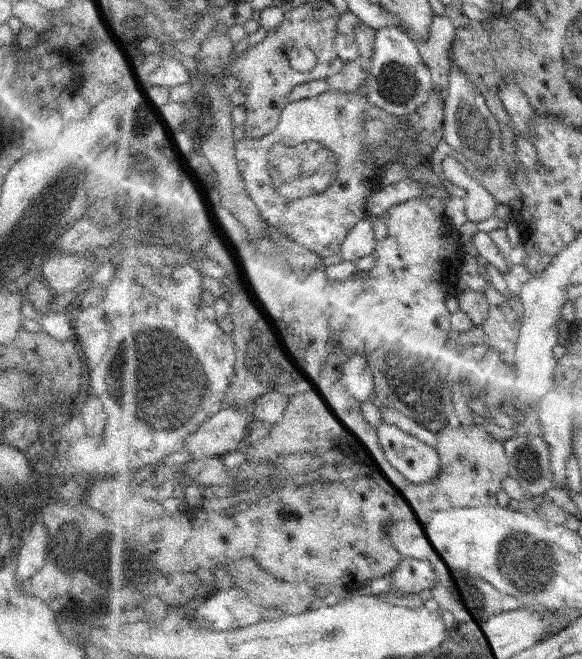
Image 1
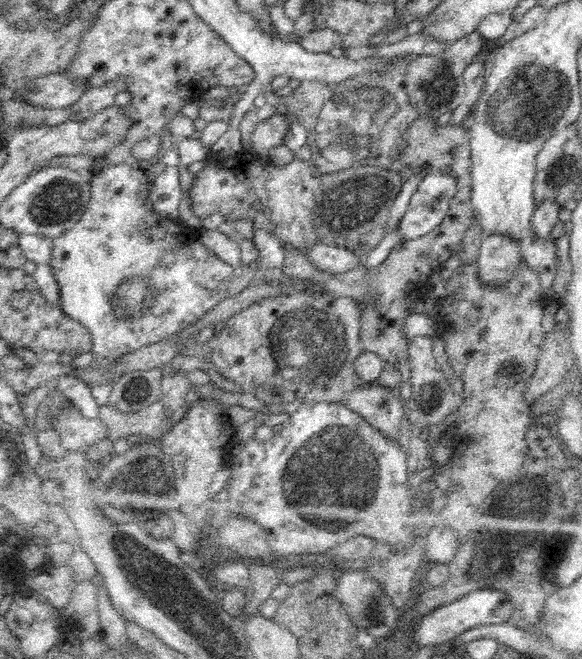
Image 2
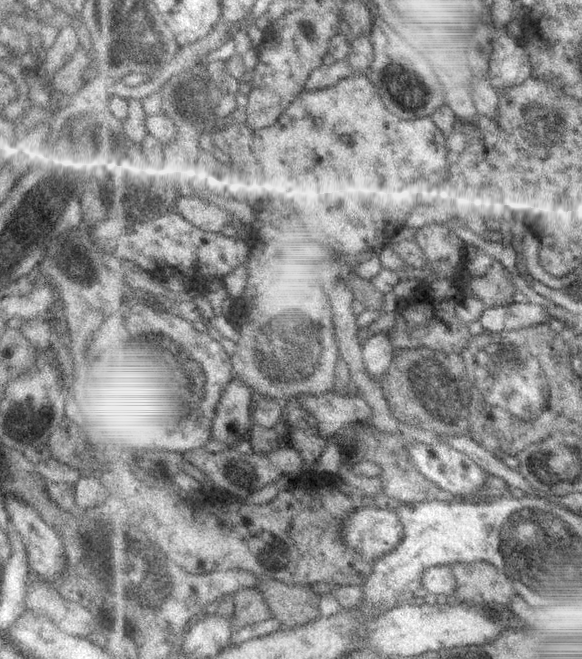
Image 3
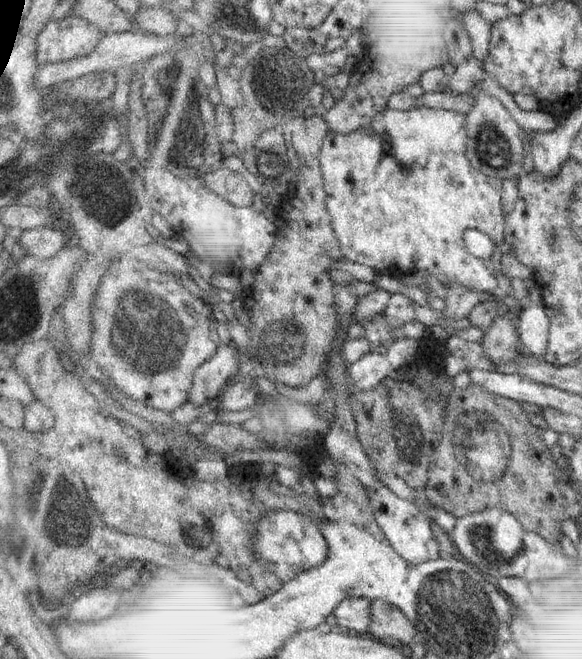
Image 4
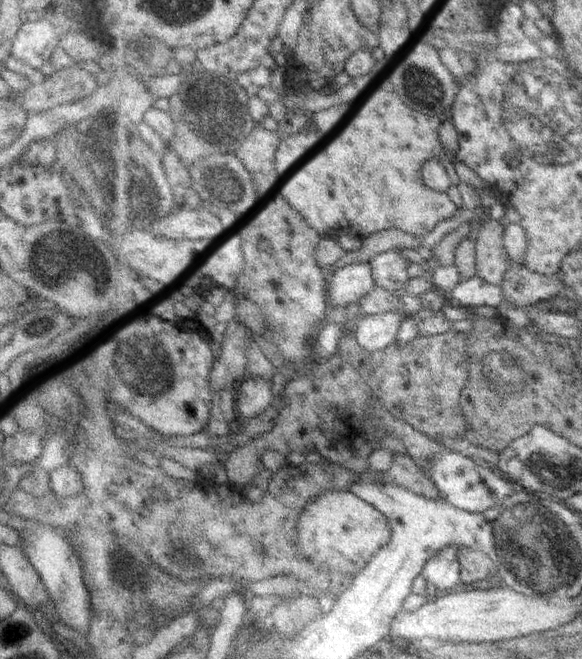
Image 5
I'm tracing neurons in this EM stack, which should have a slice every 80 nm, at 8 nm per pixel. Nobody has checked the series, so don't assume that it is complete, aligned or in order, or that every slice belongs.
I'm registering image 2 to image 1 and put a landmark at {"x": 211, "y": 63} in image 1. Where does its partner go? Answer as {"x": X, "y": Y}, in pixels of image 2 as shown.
{"x": 16, "y": 388}

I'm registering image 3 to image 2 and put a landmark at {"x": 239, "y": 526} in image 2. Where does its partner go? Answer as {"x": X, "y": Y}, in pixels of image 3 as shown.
{"x": 99, "y": 291}

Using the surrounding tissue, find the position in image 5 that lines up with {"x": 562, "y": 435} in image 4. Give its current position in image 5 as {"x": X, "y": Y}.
{"x": 575, "y": 338}

